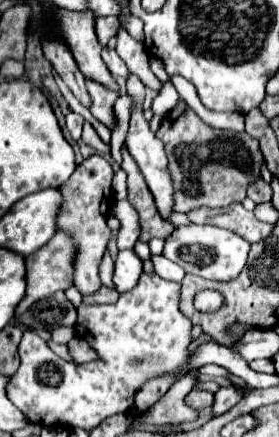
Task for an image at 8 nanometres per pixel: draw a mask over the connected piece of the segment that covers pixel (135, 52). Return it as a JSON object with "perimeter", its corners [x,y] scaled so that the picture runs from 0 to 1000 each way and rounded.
{"perimeter":[[[427,62],[419,76],[419,108],[412,108],[419,126],[455,144],[462,162],[477,172],[491,172],[527,199],[570,208],[577,204],[577,185],[548,172],[548,162],[534,158],[534,126],[520,121],[513,98],[491,98],[448,62]]]}

